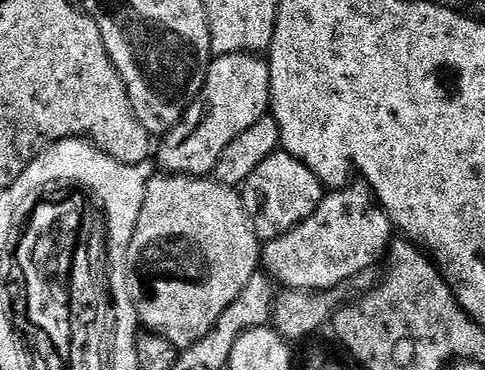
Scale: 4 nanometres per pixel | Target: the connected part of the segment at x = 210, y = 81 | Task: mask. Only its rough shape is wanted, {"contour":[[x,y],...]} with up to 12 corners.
{"contour":[[212,59],[197,98],[160,139],[166,174],[212,175],[270,113],[269,63]]}

